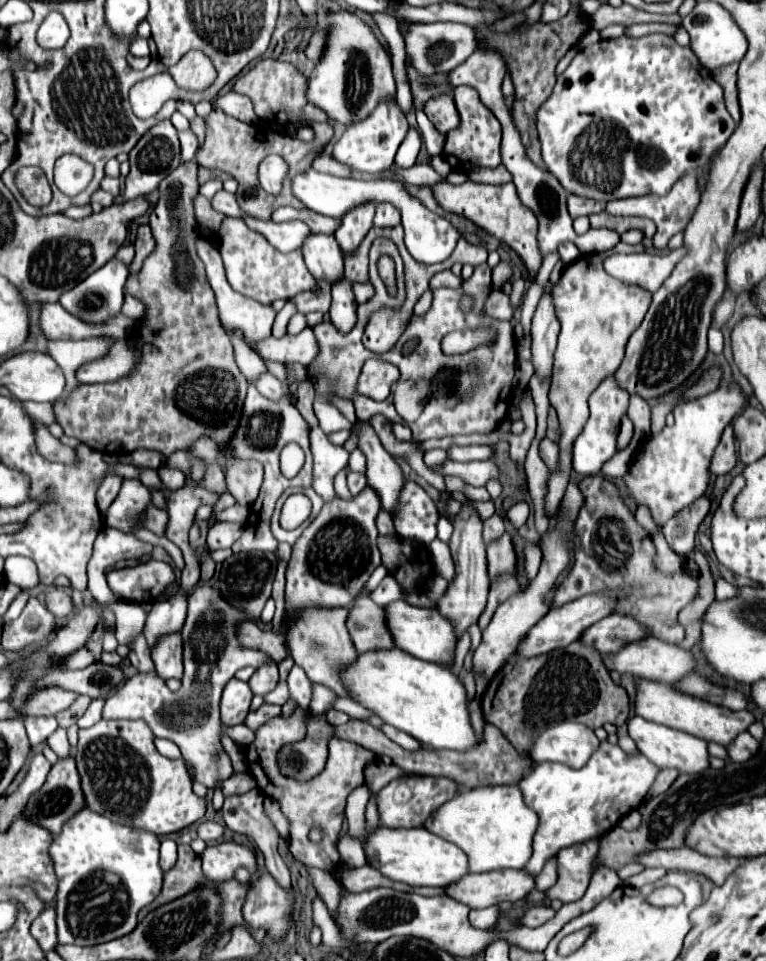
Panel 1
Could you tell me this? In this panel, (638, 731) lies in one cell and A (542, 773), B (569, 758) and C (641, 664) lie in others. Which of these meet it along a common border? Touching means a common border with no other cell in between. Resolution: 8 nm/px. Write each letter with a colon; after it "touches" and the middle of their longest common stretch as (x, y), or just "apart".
A: touches (648, 759)
B: apart
C: apart

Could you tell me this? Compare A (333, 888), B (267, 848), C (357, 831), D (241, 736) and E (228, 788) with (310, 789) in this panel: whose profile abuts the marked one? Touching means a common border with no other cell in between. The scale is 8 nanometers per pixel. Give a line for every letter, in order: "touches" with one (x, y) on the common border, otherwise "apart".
A: touches (319, 868)
B: touches (261, 790)
C: touches (346, 804)
D: touches (254, 739)
E: touches (253, 778)

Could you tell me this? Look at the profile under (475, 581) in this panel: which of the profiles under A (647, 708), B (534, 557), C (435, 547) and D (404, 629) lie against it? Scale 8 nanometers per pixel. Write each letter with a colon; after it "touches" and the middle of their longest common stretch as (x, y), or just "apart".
A: apart
B: apart
C: touches (452, 561)
D: touches (449, 622)

